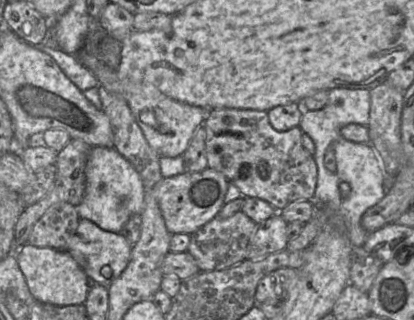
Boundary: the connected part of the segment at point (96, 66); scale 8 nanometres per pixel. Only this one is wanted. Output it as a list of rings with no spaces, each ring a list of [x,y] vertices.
[[[78,52],[76,56],[97,77],[99,86],[127,102],[147,142],[160,157],[174,158],[185,153],[194,133],[204,124],[208,109],[174,100],[151,83],[121,79],[97,58],[86,52],[80,55]]]

